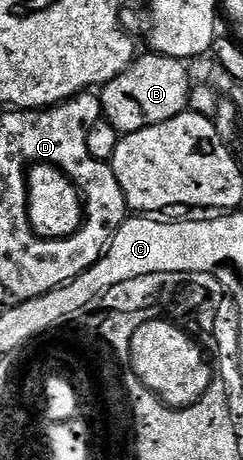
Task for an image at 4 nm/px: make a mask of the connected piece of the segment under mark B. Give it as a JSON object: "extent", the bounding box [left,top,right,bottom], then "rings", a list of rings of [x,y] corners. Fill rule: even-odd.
{"extent":[100,52,192,135],"rings":[[[146,52],[143,58],[142,55],[135,57],[128,69],[101,87],[100,97],[105,121],[112,123],[119,135],[124,135],[187,113],[192,79],[186,66],[187,63],[181,58],[153,52]]]}

